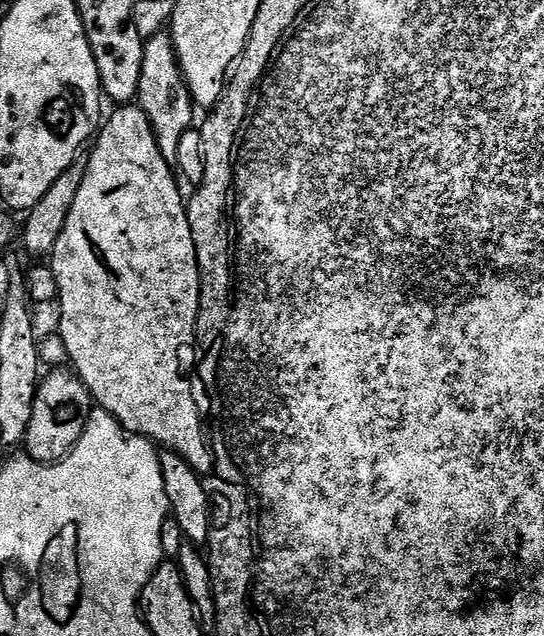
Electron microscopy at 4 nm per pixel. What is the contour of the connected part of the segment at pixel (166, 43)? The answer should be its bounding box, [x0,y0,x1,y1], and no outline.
[138,32,194,163]

